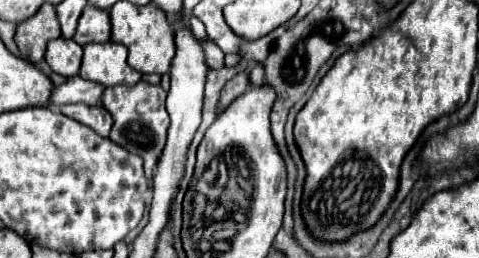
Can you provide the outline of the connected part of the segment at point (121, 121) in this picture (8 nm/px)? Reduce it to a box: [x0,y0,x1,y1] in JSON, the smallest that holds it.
[101,81,169,179]

